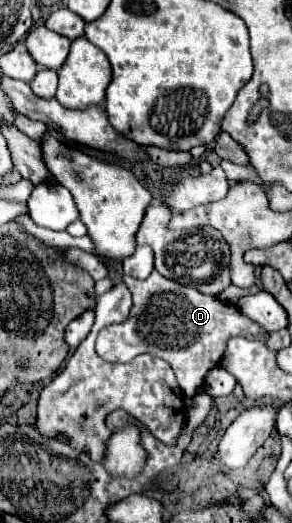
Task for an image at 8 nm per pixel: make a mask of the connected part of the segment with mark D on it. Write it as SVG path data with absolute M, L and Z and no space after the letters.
M155 270L139 288L135 286L131 294L133 308L129 320L101 330L97 338L97 354L107 362L129 362L137 354L149 352L173 368L179 388L189 398L201 390L205 374L219 364L229 338L243 336L267 342L267 332L261 330L257 322L245 318L235 306L221 302L215 296L205 296L191 286L167 280Z

